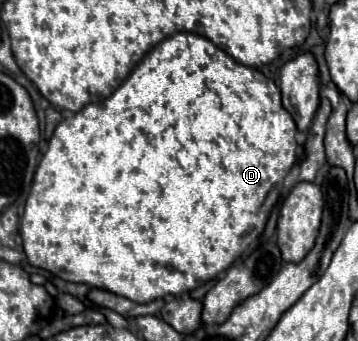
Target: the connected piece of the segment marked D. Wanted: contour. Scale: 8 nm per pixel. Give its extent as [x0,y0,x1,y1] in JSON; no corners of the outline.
[20,33,296,303]

